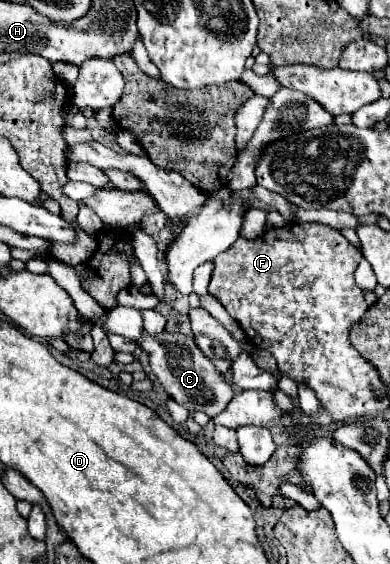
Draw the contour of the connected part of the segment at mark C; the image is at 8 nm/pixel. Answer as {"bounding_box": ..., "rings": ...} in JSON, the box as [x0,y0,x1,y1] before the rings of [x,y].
{"bounding_box":[137,332,233,418],"rings":[[[141,332],[137,344],[145,352],[149,352],[149,366],[153,374],[159,378],[159,382],[165,386],[169,398],[173,398],[189,412],[205,412],[207,416],[215,418],[219,412],[225,410],[225,406],[233,398],[233,388],[213,368],[211,360],[205,358],[205,354],[199,350],[193,338],[175,332],[161,332],[161,334]]]}

